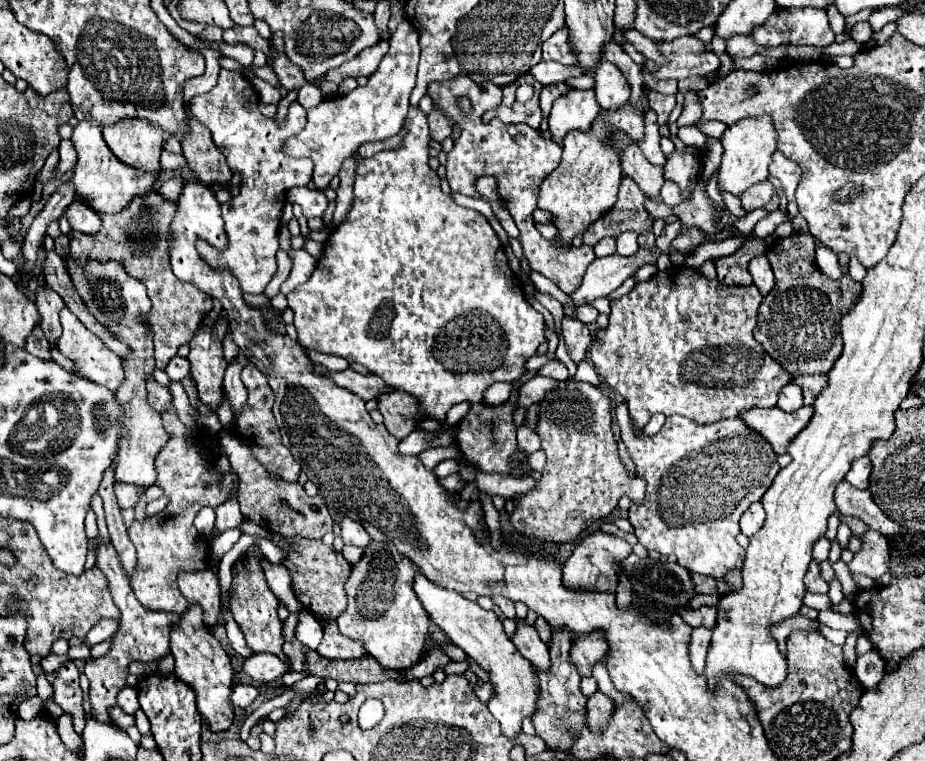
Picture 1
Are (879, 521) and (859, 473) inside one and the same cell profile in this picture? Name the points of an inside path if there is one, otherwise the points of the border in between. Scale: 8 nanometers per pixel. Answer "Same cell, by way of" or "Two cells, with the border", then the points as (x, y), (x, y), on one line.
Two cells, with the border (844, 480), (848, 481), (853, 487), (856, 487), (857, 489), (868, 489)

